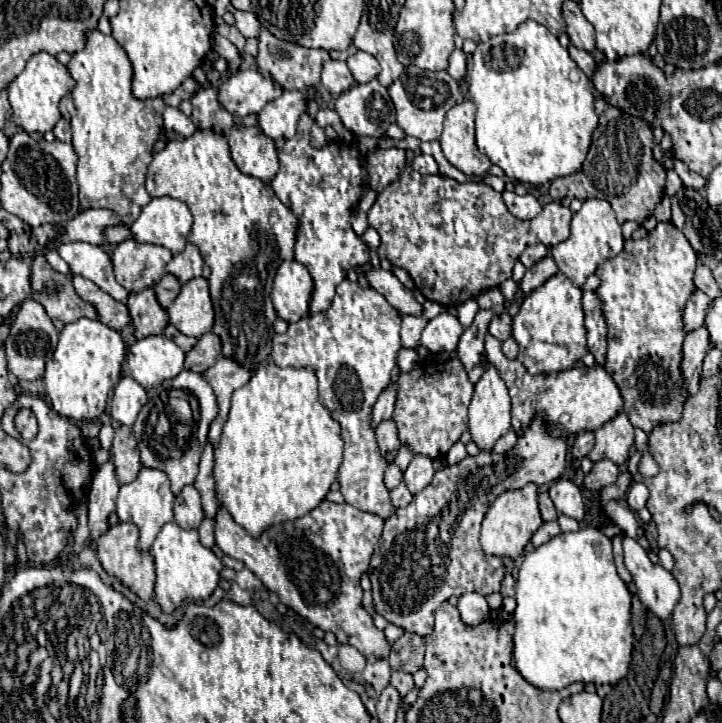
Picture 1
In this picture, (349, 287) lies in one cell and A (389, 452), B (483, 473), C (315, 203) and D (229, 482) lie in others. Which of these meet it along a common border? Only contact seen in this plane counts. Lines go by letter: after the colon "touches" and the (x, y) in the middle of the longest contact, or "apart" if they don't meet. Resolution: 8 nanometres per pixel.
A: touches (378, 447)
B: touches (390, 514)
C: touches (330, 301)
D: touches (321, 403)

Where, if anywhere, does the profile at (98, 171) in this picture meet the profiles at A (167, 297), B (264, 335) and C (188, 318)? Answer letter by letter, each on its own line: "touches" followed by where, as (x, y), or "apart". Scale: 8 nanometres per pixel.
A: apart
B: touches (146, 177)
C: apart

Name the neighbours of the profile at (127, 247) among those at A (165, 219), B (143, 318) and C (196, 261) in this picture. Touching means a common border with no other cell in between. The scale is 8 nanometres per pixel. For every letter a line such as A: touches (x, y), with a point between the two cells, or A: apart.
A: touches (152, 243)
B: touches (141, 290)
C: touches (168, 263)

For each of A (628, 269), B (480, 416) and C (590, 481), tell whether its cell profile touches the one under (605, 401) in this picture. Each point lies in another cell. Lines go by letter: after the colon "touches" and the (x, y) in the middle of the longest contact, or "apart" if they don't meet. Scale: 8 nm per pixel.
A: touches (616, 386)
B: touches (506, 388)
C: apart

